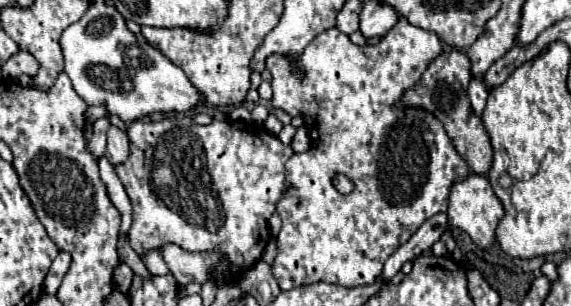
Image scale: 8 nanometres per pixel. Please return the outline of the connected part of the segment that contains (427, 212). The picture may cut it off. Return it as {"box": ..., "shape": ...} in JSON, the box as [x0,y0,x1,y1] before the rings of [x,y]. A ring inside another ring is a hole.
{"box":[266,16,470,290],"shape":[[[400,16],[398,22],[396,22],[396,26],[386,36],[382,36],[382,40],[376,46],[356,46],[356,44],[352,44],[348,40],[346,34],[342,34],[336,28],[330,28],[330,30],[318,34],[318,38],[314,38],[314,42],[310,42],[310,46],[306,46],[306,50],[302,52],[302,56],[296,58],[296,66],[300,68],[298,74],[292,72],[290,60],[286,60],[282,56],[270,56],[266,60],[266,68],[272,74],[272,90],[274,90],[272,106],[274,108],[282,108],[290,116],[302,116],[304,118],[304,124],[308,128],[310,140],[312,140],[310,150],[306,150],[302,154],[294,154],[286,162],[286,180],[290,182],[290,190],[288,190],[288,194],[276,206],[278,214],[282,218],[282,230],[278,234],[278,256],[276,256],[274,264],[272,264],[272,270],[274,270],[274,276],[278,280],[280,290],[292,290],[292,288],[298,288],[298,286],[304,286],[304,284],[316,284],[316,282],[340,284],[340,286],[346,286],[346,288],[374,284],[380,278],[380,274],[382,274],[382,264],[394,254],[394,250],[398,250],[402,244],[406,244],[410,240],[410,236],[424,224],[424,220],[428,220],[434,214],[438,214],[438,212],[442,212],[442,210],[448,208],[448,196],[450,196],[452,184],[458,182],[458,180],[468,178],[468,174],[470,174],[464,158],[452,146],[450,138],[446,136],[446,130],[444,130],[442,122],[436,116],[432,116],[428,110],[424,110],[424,108],[394,108],[400,102],[400,98],[404,96],[404,92],[408,92],[410,88],[414,88],[414,84],[422,78],[422,74],[428,68],[428,64],[440,52],[442,52],[440,39],[434,32],[422,30],[418,26],[412,26],[410,22],[406,22],[406,18]],[[336,174],[344,174],[344,176],[348,176],[352,180],[354,190],[350,194],[340,194],[334,188],[332,178]]]}

